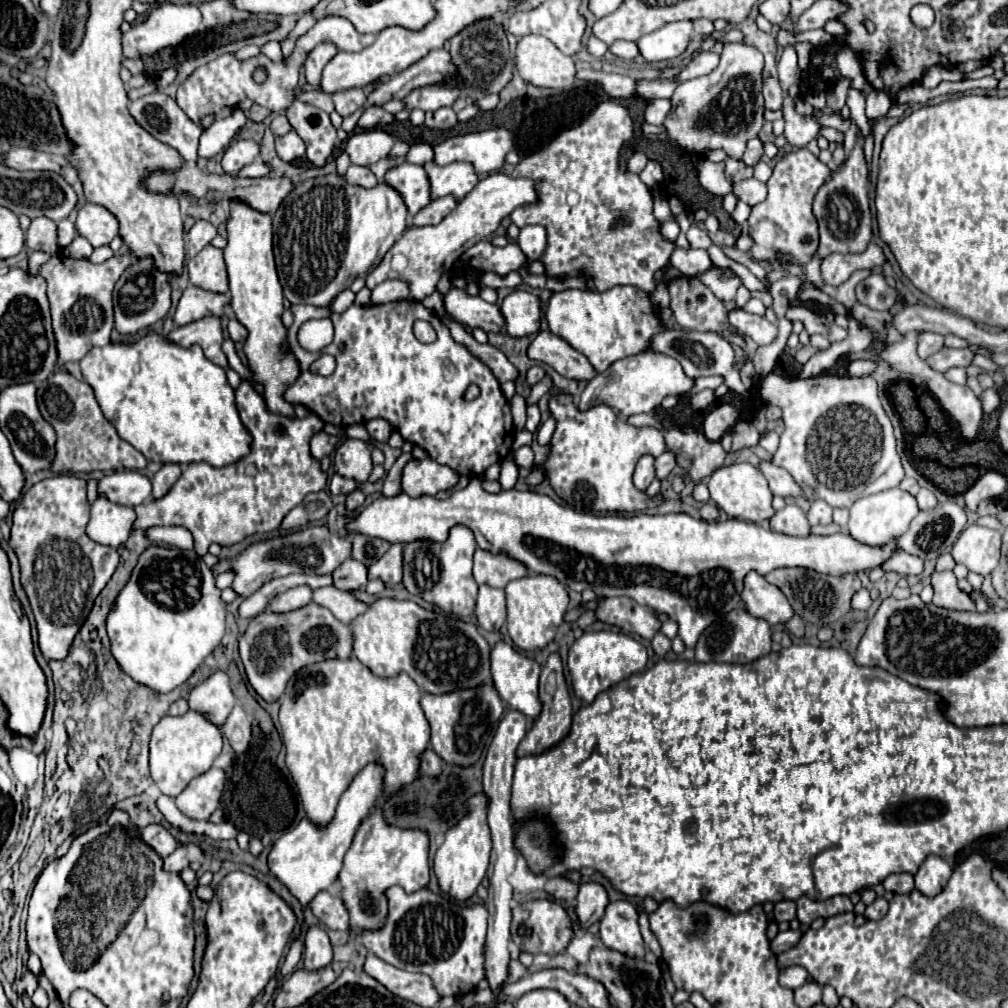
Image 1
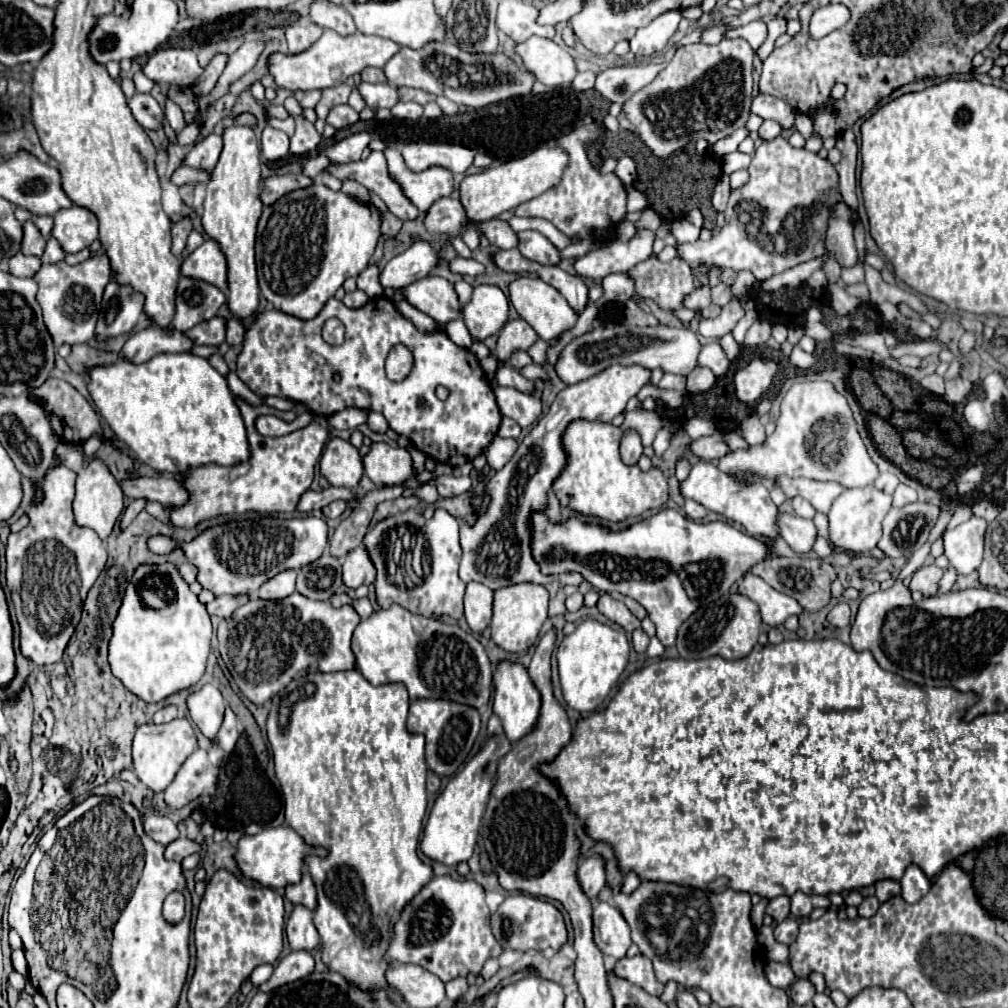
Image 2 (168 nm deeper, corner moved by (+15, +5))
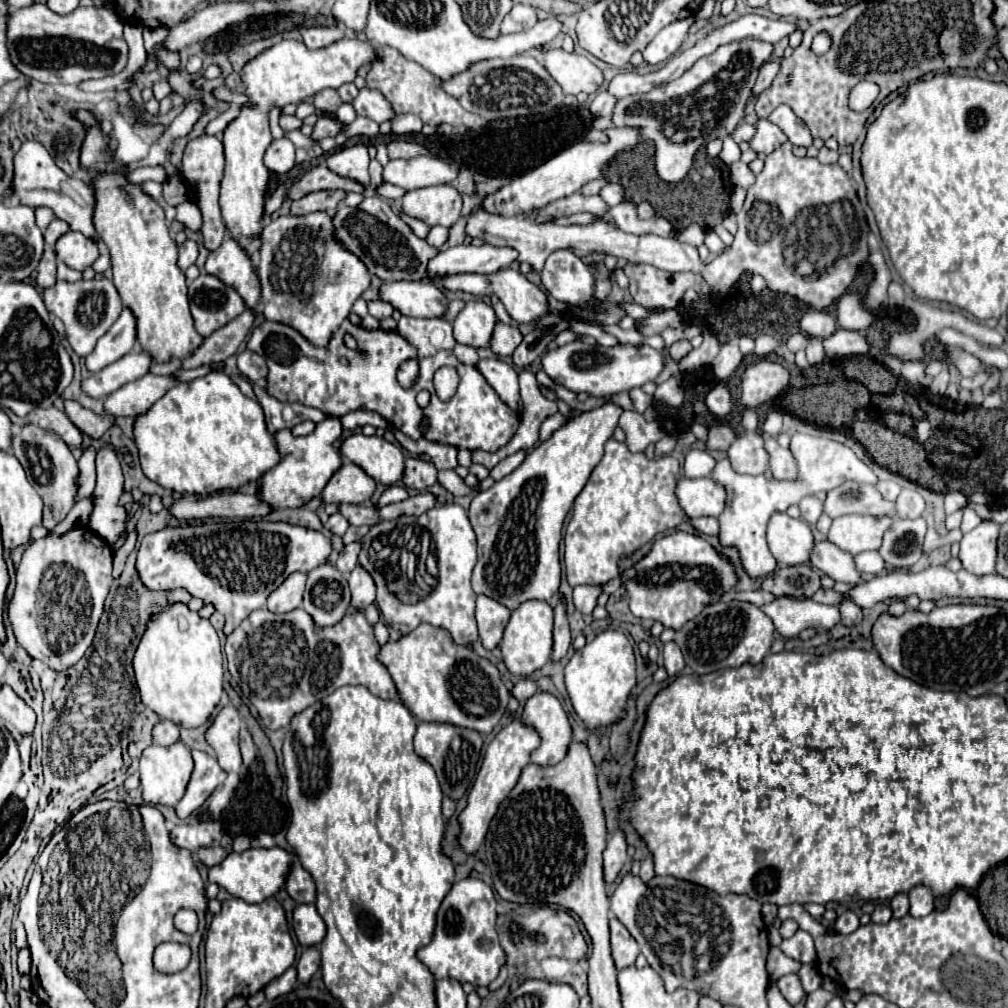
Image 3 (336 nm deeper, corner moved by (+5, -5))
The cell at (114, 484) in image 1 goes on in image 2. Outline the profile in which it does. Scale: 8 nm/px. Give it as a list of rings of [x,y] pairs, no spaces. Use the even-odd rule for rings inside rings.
[[[171,475],[127,479],[121,483],[121,487],[131,499],[143,497],[147,501],[159,501],[167,513],[173,507],[183,507],[189,501],[189,491],[185,491],[183,481],[175,481]]]

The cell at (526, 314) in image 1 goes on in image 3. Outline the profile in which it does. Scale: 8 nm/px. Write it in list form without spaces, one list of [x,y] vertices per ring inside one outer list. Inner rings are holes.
[[[481,299],[467,301],[465,309],[453,321],[453,335],[459,343],[475,349],[489,347],[497,321],[497,313],[489,303],[483,303]]]

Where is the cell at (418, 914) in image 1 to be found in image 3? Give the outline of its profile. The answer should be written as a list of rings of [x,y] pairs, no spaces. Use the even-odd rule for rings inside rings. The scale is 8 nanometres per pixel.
[[[467,877],[453,883],[451,891],[445,895],[437,911],[437,923],[431,943],[417,951],[417,959],[429,967],[435,979],[451,977],[459,983],[471,983],[473,987],[489,985],[491,981],[495,981],[499,969],[507,961],[495,931],[495,905],[497,901],[493,889],[481,879]]]

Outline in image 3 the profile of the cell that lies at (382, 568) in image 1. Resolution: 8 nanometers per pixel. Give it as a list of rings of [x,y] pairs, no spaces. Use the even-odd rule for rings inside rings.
[[[357,565],[351,575],[349,575],[349,589],[351,589],[351,605],[357,611],[365,611],[367,605],[375,603],[375,581],[373,577],[361,567]]]

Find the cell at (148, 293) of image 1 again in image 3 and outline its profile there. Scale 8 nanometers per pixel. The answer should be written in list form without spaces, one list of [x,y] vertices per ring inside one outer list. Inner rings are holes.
[[[125,307],[119,315],[119,319],[111,325],[111,329],[97,341],[91,355],[85,357],[87,369],[97,373],[109,363],[121,359],[127,355],[137,343],[137,317],[135,313]]]

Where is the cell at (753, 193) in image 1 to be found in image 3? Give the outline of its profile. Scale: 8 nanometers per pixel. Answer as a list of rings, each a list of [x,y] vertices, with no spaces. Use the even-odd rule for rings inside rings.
[[[737,161],[737,163],[731,165],[731,181],[733,181],[737,187],[749,189],[749,187],[755,183],[755,175],[749,171],[749,167],[747,167],[743,161]]]

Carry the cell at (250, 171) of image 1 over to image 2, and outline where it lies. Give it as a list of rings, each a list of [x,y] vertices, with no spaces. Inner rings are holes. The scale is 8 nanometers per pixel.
[[[177,167],[171,175],[171,183],[181,187],[181,185],[187,185],[187,183],[207,183],[209,181],[209,173],[207,171],[201,171],[201,169],[191,169],[191,167]]]

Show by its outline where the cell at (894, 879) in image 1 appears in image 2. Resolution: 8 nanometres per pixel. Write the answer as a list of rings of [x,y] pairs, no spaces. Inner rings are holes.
[[[885,879],[885,881],[879,881],[875,883],[875,895],[881,903],[897,897],[901,893],[901,885],[897,881],[891,881],[891,879]]]

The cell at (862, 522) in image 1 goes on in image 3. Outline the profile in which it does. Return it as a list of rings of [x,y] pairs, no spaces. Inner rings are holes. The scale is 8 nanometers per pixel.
[[[843,515],[833,519],[827,539],[851,555],[857,555],[859,551],[877,551],[891,521],[889,515]]]

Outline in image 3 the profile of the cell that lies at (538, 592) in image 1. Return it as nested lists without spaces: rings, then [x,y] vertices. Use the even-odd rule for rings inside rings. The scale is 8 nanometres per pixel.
[[[525,601],[517,609],[513,609],[501,640],[501,653],[507,669],[513,675],[529,675],[541,669],[549,661],[553,649],[551,631],[553,631],[553,609],[549,607],[547,601]]]

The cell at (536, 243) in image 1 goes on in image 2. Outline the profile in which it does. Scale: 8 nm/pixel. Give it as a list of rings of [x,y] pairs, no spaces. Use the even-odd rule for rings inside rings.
[[[521,231],[519,237],[519,251],[539,265],[559,265],[561,251],[539,231]]]

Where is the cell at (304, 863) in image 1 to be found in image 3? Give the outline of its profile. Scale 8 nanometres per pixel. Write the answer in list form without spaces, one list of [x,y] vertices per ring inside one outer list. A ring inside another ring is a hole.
[[[281,847],[271,849],[247,849],[243,853],[229,853],[227,859],[215,867],[209,869],[209,881],[217,883],[221,887],[227,887],[227,891],[247,903],[259,903],[263,899],[273,897],[279,889],[285,885],[285,877],[291,871],[293,865],[293,853],[285,851]]]

